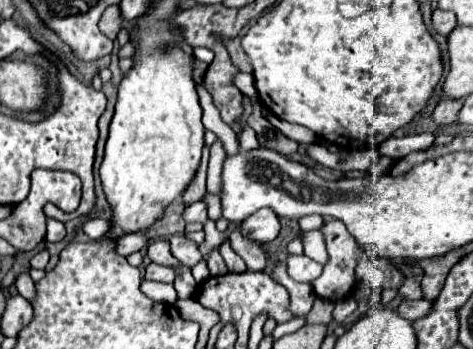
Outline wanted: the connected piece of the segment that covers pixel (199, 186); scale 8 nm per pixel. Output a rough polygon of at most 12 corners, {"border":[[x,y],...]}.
{"border":[[209,146],[203,148],[199,170],[183,192],[183,202],[199,200],[205,194],[205,170]]}

